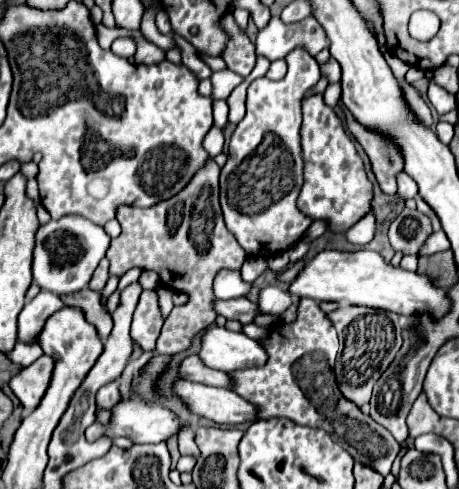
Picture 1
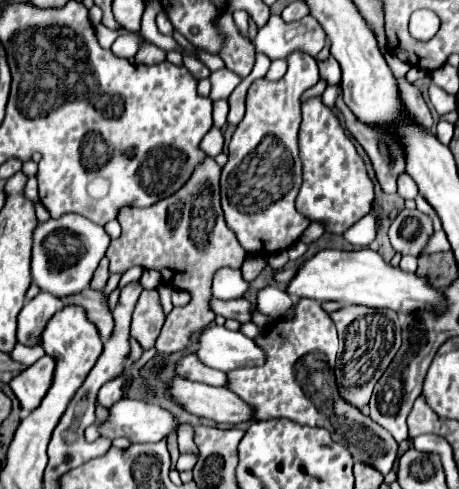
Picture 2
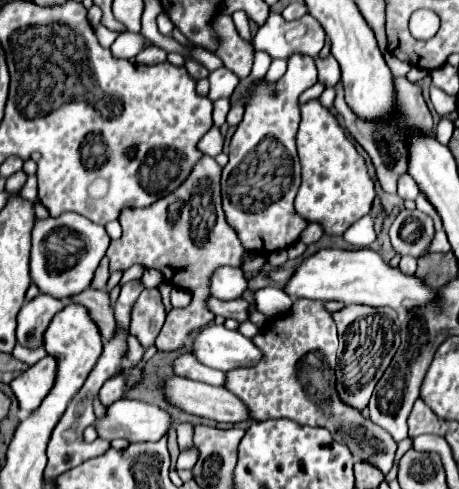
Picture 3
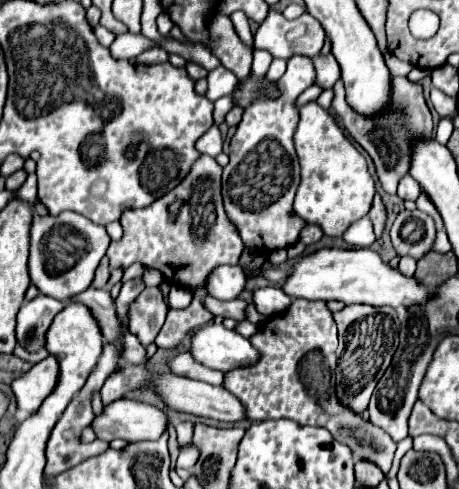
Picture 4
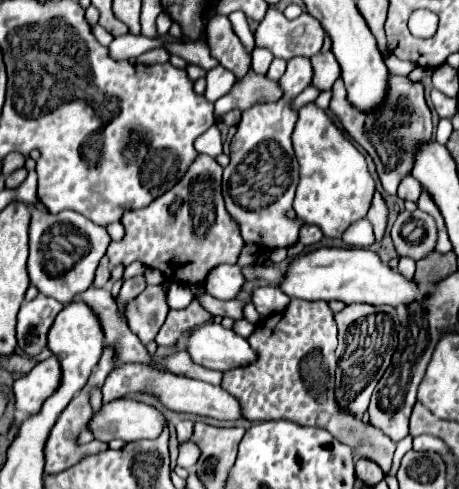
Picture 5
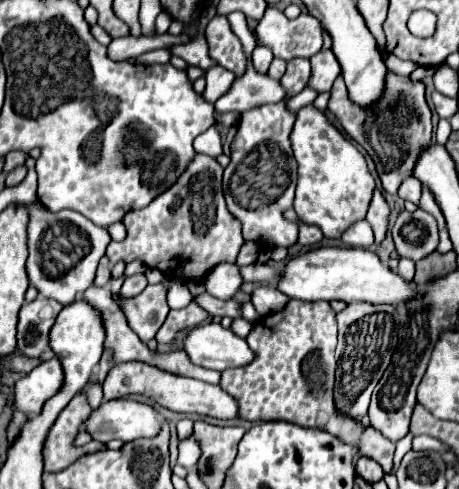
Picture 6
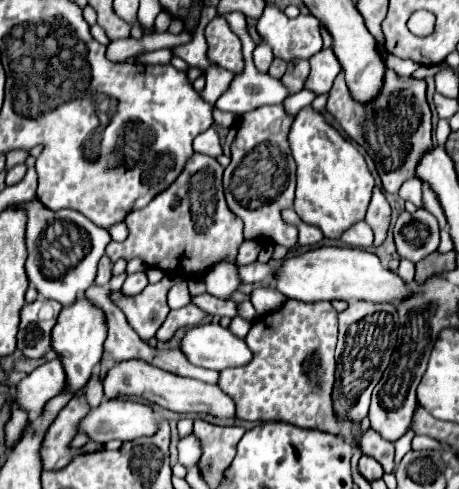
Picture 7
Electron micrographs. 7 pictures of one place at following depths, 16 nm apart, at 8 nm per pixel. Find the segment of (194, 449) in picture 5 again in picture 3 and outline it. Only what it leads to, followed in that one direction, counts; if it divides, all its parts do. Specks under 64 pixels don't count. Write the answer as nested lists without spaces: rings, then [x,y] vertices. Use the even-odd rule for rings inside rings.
[[[196,448],[182,450],[180,458],[176,462],[176,468],[180,468],[180,470],[192,470],[192,466],[196,464],[196,460],[198,460],[198,450]]]

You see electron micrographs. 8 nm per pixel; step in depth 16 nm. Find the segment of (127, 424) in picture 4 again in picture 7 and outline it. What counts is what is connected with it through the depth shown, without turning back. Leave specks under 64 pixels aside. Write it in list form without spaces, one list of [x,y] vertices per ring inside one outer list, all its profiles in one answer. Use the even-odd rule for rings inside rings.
[[[102,400],[98,408],[90,408],[90,412],[80,420],[78,432],[84,432],[92,442],[100,444],[110,440],[134,440],[140,436],[152,436],[152,432],[156,432],[156,420],[160,418],[150,406],[132,400]]]

